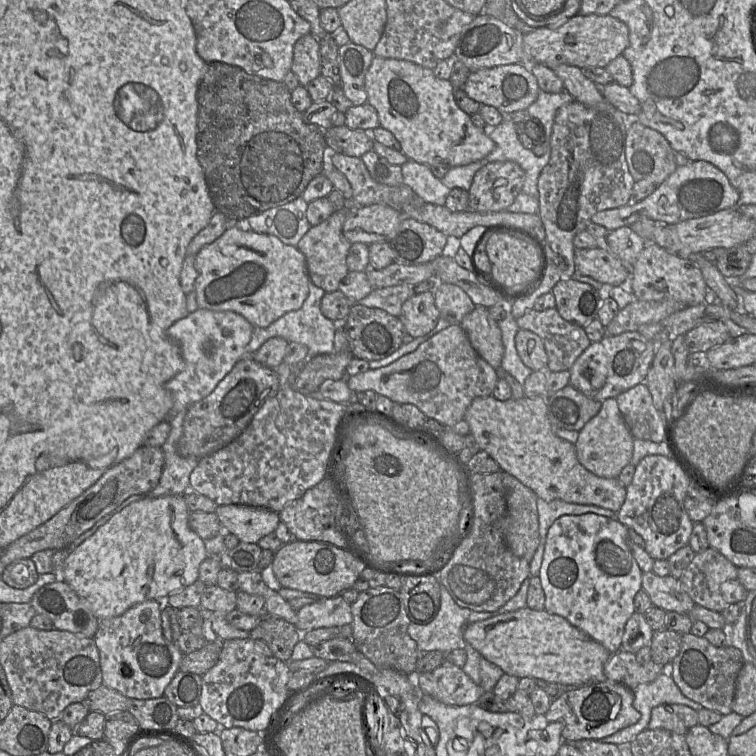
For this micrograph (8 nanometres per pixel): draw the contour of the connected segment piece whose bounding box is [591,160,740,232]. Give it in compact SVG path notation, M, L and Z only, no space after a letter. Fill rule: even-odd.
M704 160L691 161L676 170L645 199L613 209L597 212L591 221L613 231L622 226L630 226L627 219L633 213L642 214L659 224L677 224L678 222L699 218L739 205L740 193L731 184L725 173L712 163Z

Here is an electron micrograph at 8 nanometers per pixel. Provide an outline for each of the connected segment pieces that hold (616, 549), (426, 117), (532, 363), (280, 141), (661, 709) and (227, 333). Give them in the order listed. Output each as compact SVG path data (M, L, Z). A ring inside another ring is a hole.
M586 513L582 515L563 515L557 518L548 530L544 549L544 556L540 568L539 578L545 593L545 611L549 614L559 615L565 618L571 625L587 633L594 640L613 654L620 650L624 634L625 624L635 612L634 597L642 589L642 574L636 560L634 559L628 546L629 531L626 526L617 519L607 518L595 513Z
M374 56L365 77L367 102L375 107L380 126L389 130L400 143L405 156L429 167L444 164L449 167L464 166L484 159L495 148L495 143L476 127L470 115L456 104L455 88L449 79L437 78L432 69L400 59Z
M519 329L515 335L515 345L522 362L532 371L546 370L548 356L542 339L535 333Z
M223 62L208 64L197 90L199 103L199 119L196 135L197 158L204 172L205 180L214 203L215 210L221 212L228 220L228 226L232 223L247 223L250 216L260 214L270 208L285 205L301 197L310 181L322 174L328 164L329 151L324 138L324 130L316 124L306 123L303 113L298 111L292 104L291 90L283 81L276 81L247 73L242 68Z
M661 704L652 709L648 729L666 729L685 735L698 723L696 710L682 704Z
M201 308L168 328L167 334L179 345L184 361L183 369L165 383L165 389L173 399L173 406L166 418L168 421L178 412L187 410L193 403L208 396L240 359L249 356L246 346L253 329L253 325L236 312Z

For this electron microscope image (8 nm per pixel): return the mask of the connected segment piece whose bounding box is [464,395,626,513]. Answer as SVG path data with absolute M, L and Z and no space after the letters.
M492 395L476 397L467 408L464 420L468 423L470 433L480 449L487 452L496 461L501 471L514 476L539 498L548 502L560 499L568 503L595 505L615 513L624 504L626 487L619 482L618 478L603 478L588 471L578 461L575 445L553 432L545 397L522 397L506 401L499 401Z

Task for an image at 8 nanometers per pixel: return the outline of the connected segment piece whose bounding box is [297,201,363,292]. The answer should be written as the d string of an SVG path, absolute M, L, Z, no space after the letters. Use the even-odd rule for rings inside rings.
M346 201L346 206L343 209L335 210L325 221L311 226L297 245L306 258L310 280L325 292L338 290L340 282L349 271L346 258L351 243L343 235L343 224L348 211L355 207L363 206L354 206L350 201Z

